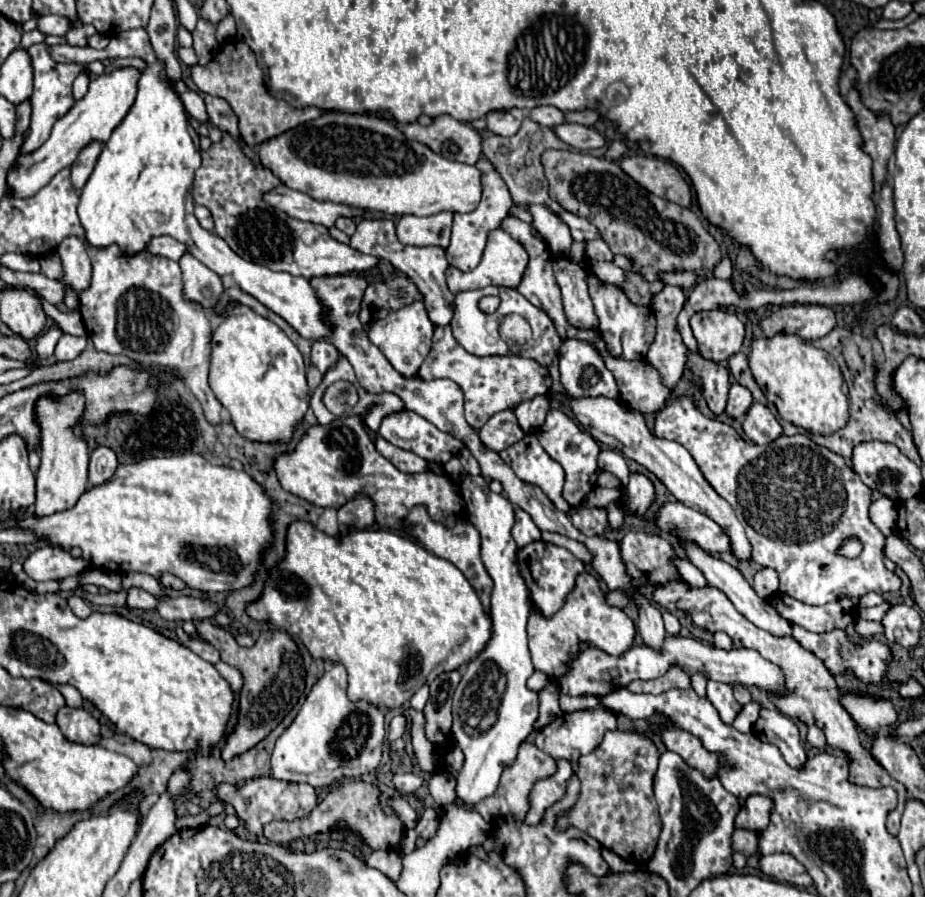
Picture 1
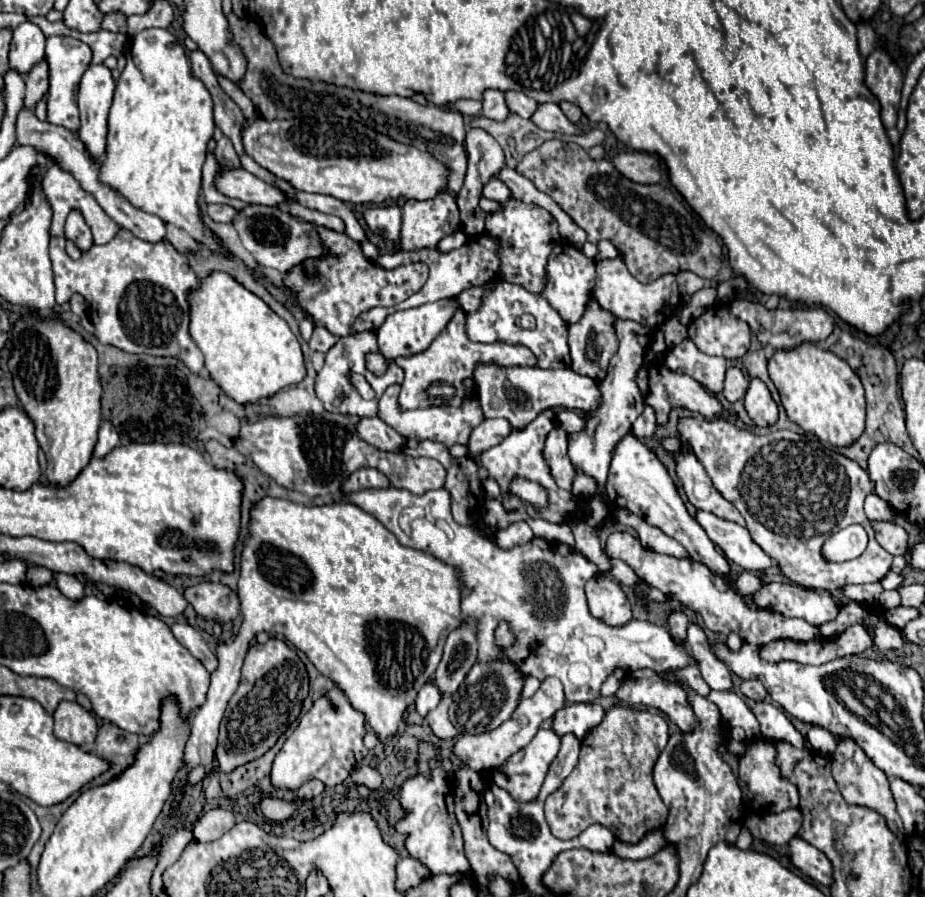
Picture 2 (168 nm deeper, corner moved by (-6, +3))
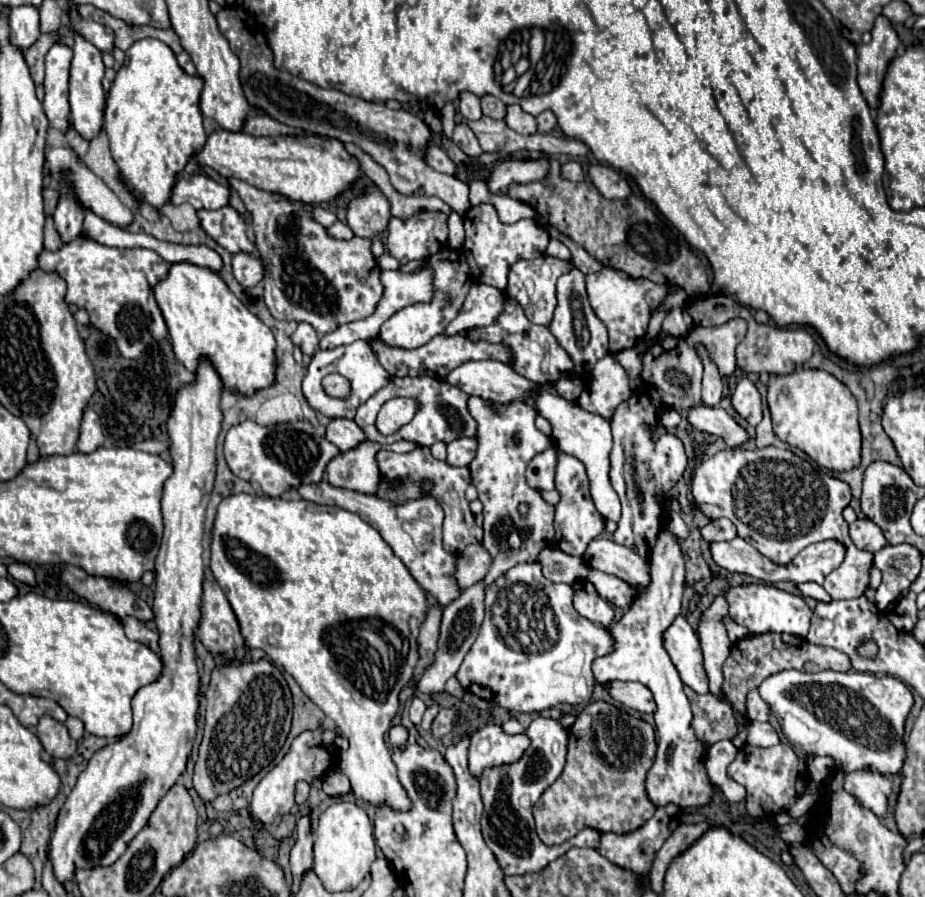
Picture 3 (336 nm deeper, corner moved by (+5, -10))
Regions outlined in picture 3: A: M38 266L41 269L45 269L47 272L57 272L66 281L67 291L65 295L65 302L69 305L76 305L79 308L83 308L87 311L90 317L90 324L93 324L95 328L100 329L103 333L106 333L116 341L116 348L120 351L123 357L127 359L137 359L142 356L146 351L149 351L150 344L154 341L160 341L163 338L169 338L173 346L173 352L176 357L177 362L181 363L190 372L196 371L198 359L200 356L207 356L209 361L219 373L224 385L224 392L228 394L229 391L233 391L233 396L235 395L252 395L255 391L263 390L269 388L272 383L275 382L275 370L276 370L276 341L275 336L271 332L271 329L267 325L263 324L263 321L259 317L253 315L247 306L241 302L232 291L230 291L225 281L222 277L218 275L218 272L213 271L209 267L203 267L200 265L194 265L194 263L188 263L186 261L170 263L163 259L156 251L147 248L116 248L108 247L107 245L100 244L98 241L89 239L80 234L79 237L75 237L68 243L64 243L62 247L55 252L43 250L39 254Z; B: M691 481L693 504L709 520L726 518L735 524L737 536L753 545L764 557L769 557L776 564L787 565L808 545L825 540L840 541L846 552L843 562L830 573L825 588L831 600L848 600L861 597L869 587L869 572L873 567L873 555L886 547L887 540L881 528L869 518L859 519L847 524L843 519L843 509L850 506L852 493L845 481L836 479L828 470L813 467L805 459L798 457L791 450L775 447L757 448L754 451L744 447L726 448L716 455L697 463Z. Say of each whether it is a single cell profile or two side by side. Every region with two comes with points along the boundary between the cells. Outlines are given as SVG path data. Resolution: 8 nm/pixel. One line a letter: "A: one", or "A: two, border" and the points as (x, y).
A: two, border (168, 264), (164, 277), (152, 287), (156, 304), (166, 324), (168, 337)
B: two, border (848, 524), (850, 540), (859, 549), (871, 553)

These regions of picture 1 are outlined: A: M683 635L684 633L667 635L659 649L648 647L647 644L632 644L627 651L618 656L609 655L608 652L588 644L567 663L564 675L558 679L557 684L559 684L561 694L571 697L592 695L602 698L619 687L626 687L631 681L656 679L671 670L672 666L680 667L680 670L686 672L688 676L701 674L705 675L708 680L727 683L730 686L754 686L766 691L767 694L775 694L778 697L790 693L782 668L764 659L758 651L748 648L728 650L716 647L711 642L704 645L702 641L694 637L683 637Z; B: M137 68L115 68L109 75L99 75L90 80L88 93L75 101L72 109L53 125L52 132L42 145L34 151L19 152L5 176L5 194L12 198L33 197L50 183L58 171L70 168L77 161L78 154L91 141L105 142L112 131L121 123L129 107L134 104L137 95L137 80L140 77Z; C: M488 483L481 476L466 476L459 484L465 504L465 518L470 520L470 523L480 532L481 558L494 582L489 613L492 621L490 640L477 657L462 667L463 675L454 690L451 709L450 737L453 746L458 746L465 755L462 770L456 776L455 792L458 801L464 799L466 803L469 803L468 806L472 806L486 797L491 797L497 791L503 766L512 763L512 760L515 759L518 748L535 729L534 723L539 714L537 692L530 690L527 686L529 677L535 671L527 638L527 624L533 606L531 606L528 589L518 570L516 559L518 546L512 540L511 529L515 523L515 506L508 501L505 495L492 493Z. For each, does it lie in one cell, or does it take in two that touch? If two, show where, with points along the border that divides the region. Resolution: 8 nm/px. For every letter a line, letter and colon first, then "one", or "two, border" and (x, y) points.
A: one
B: one
C: one

